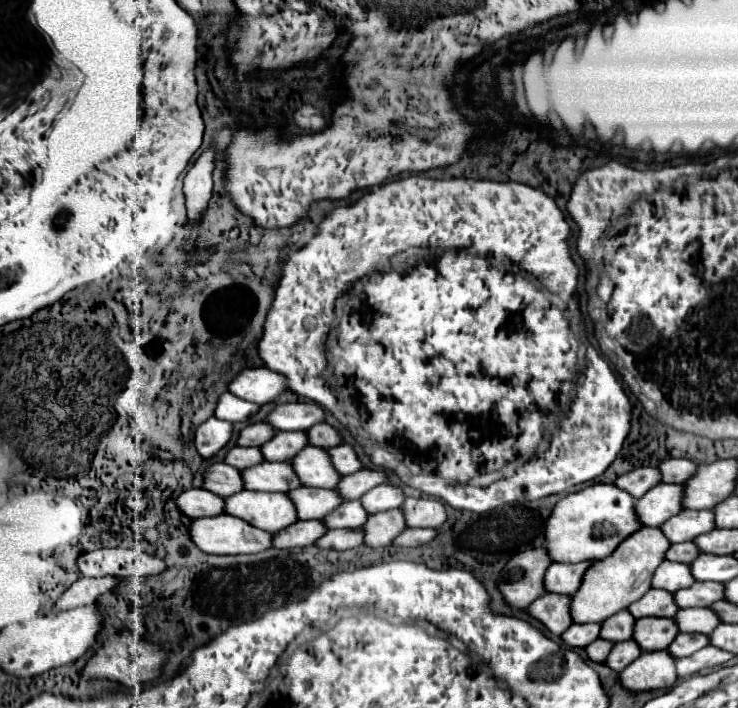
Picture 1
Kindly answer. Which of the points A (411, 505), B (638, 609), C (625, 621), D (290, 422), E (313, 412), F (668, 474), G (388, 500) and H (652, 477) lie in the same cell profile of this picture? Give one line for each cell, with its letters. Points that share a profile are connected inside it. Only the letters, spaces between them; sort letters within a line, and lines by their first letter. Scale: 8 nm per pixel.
A
B
C
D E
F
G
H

